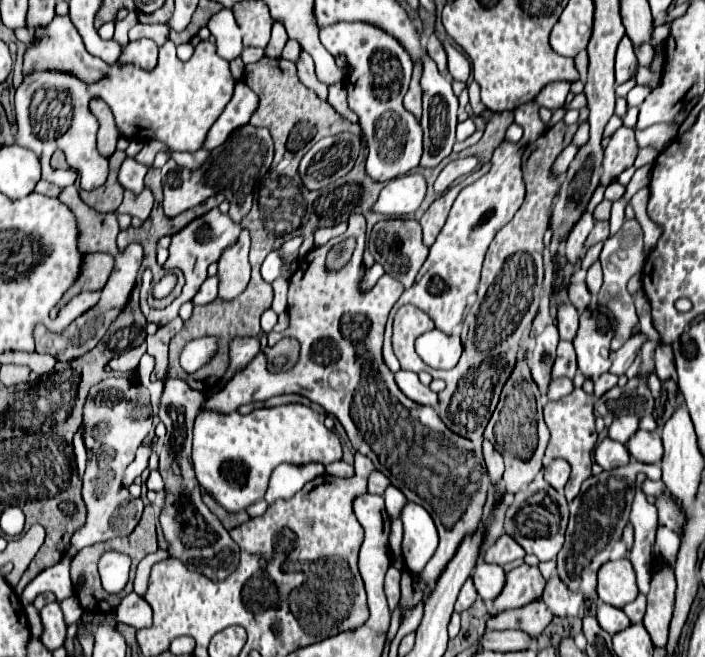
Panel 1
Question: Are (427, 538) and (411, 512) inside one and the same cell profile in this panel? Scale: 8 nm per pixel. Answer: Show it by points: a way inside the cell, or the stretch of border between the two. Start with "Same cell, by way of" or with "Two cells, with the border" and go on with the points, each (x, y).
Same cell, by way of (424, 525)

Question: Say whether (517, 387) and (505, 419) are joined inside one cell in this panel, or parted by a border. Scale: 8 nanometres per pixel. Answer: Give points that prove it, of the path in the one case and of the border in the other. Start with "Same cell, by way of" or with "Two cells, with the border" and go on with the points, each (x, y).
Same cell, by way of (510, 403)

